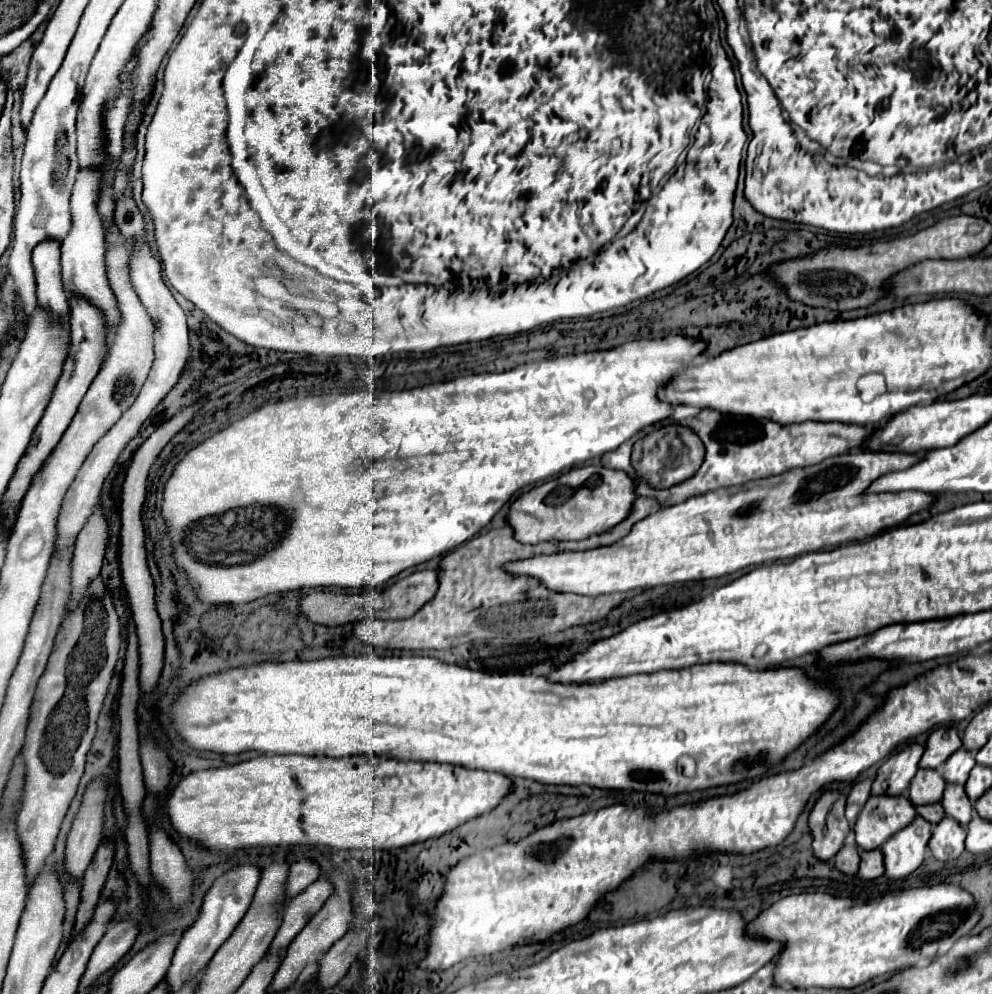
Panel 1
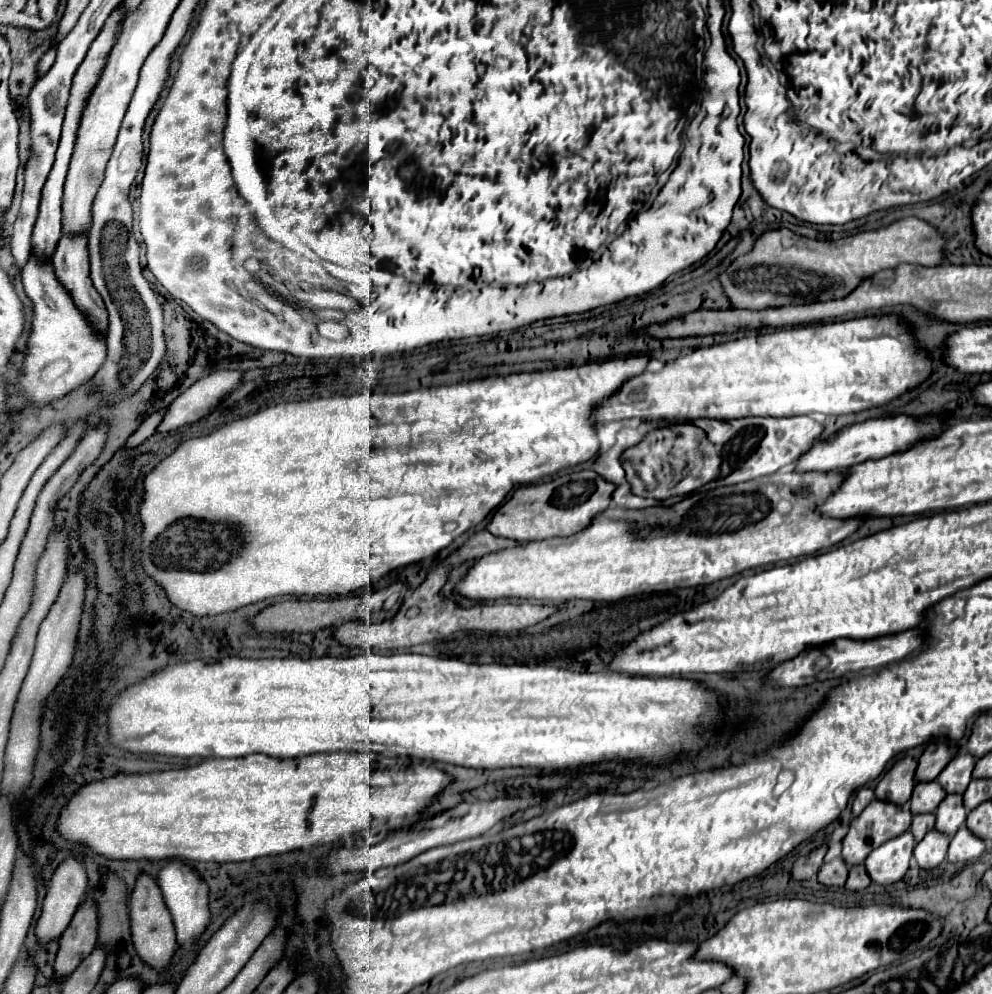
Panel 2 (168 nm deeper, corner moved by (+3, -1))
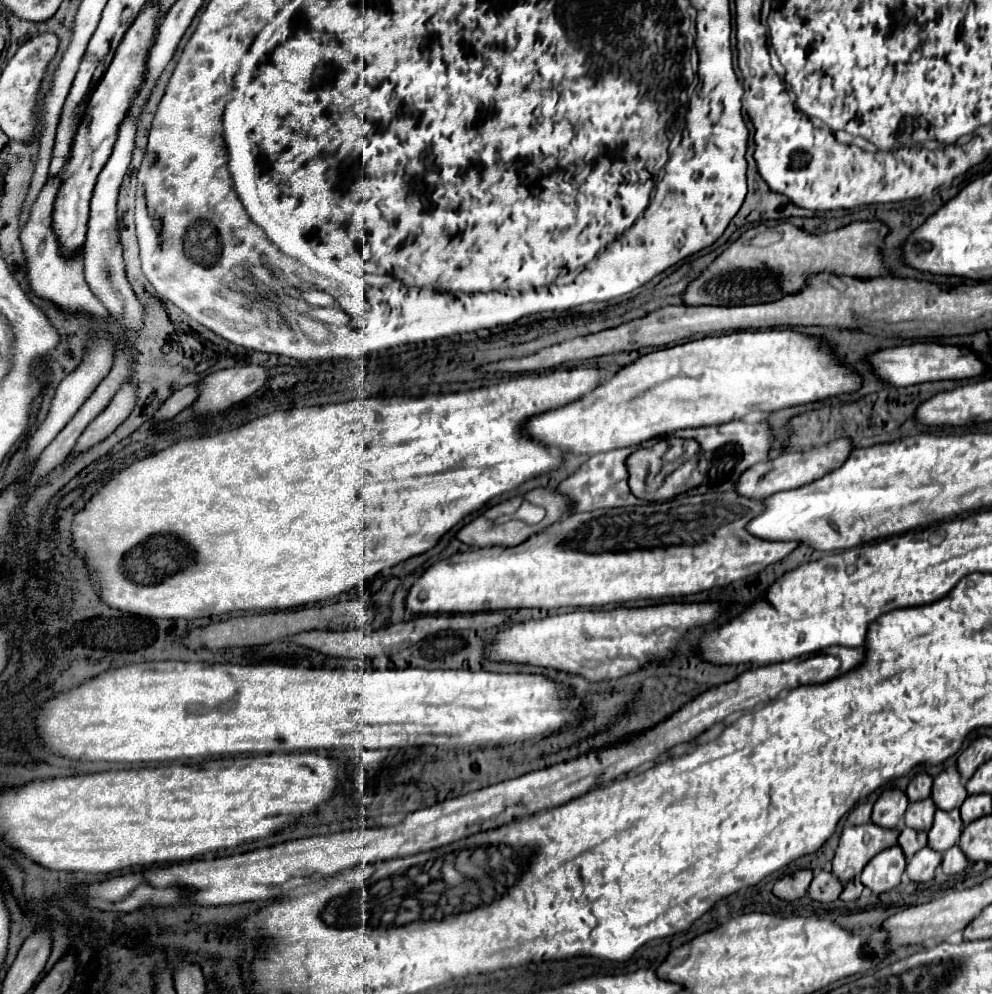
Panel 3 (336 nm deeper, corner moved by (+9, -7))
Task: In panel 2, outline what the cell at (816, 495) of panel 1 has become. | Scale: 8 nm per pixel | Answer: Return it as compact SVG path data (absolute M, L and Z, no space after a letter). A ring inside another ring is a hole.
M777 471L763 479L751 479L729 487L717 487L711 491L695 491L673 507L649 507L649 509L619 509L609 507L593 519L593 523L571 535L553 537L545 541L533 541L525 547L503 549L479 559L467 577L459 583L457 591L471 599L497 599L497 597L521 597L521 599L591 599L591 601L617 601L629 595L669 591L677 587L695 587L713 583L745 569L787 561L793 557L809 555L829 549L853 535L865 521L863 515L833 519L817 509L827 495L835 493L847 475L843 471ZM781 503L789 503L789 511L781 513Z

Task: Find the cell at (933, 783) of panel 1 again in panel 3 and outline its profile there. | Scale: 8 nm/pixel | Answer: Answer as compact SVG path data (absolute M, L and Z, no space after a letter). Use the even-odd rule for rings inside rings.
M923 799L917 803L911 803L905 813L905 825L917 831L929 831L933 825L933 815L937 807L933 805L933 799Z

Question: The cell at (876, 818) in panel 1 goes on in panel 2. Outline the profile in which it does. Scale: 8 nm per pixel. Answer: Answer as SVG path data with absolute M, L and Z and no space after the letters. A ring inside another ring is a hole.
M873 799L859 817L851 821L849 833L843 839L843 859L847 865L859 865L867 859L867 855L883 845L885 841L905 833L911 827L911 811L907 807L895 807L893 803L883 803L879 799Z

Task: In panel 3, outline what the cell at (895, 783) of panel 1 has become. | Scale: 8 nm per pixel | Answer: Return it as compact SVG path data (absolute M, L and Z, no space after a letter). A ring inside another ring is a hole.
M887 789L879 795L877 803L873 805L871 821L883 829L897 829L901 819L909 807L909 799L899 789Z

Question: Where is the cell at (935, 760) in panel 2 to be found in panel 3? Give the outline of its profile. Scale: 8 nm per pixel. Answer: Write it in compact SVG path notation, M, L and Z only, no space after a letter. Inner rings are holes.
M927 773L915 775L915 779L907 787L909 801L913 803L913 801L921 801L925 797L931 797L931 787L933 787L933 779Z

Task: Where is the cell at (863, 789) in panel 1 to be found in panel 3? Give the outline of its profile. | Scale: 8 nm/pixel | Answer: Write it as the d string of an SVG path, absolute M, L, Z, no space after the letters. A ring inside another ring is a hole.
M861 803L861 805L857 805L857 807L849 813L847 823L851 823L851 825L871 823L871 803Z

